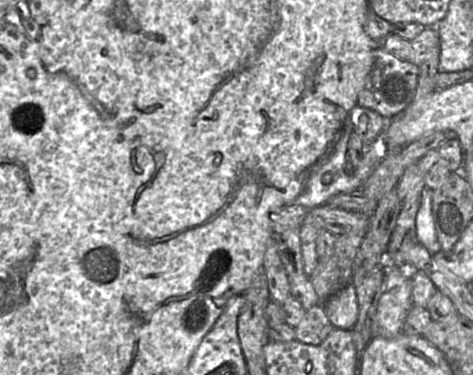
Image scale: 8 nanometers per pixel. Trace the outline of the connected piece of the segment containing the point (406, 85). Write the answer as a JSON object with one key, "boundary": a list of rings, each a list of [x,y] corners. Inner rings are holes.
{"boundary":[[[375,46],[371,53],[371,68],[365,84],[358,94],[358,105],[378,112],[387,120],[400,114],[414,99],[418,86],[419,66],[401,60],[388,53],[380,46]]]}

